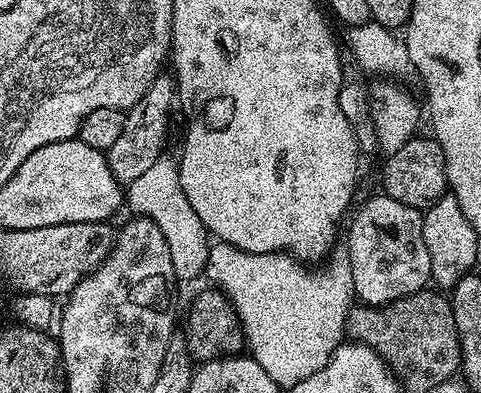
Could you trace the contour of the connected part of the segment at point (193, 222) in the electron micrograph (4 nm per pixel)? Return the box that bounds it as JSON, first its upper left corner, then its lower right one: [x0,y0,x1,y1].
[125,154,211,280]

